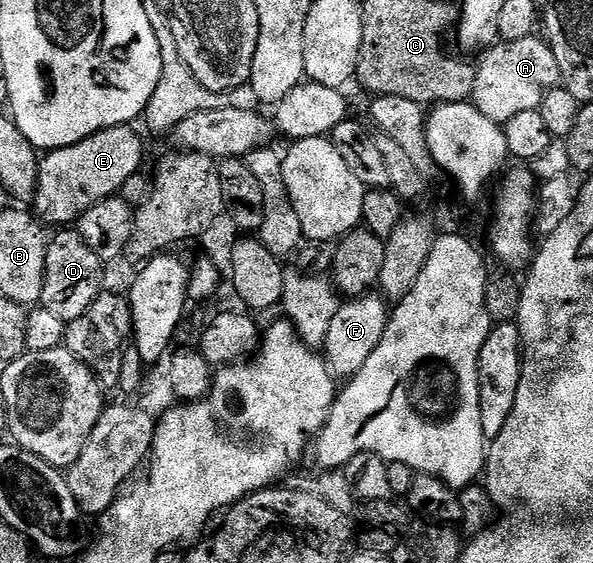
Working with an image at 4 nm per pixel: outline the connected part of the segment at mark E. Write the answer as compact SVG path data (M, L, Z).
M129 126L104 128L66 148L46 151L37 169L37 194L31 201L36 219L45 226L73 226L91 206L116 197L127 178L142 171L141 140L133 130Z

